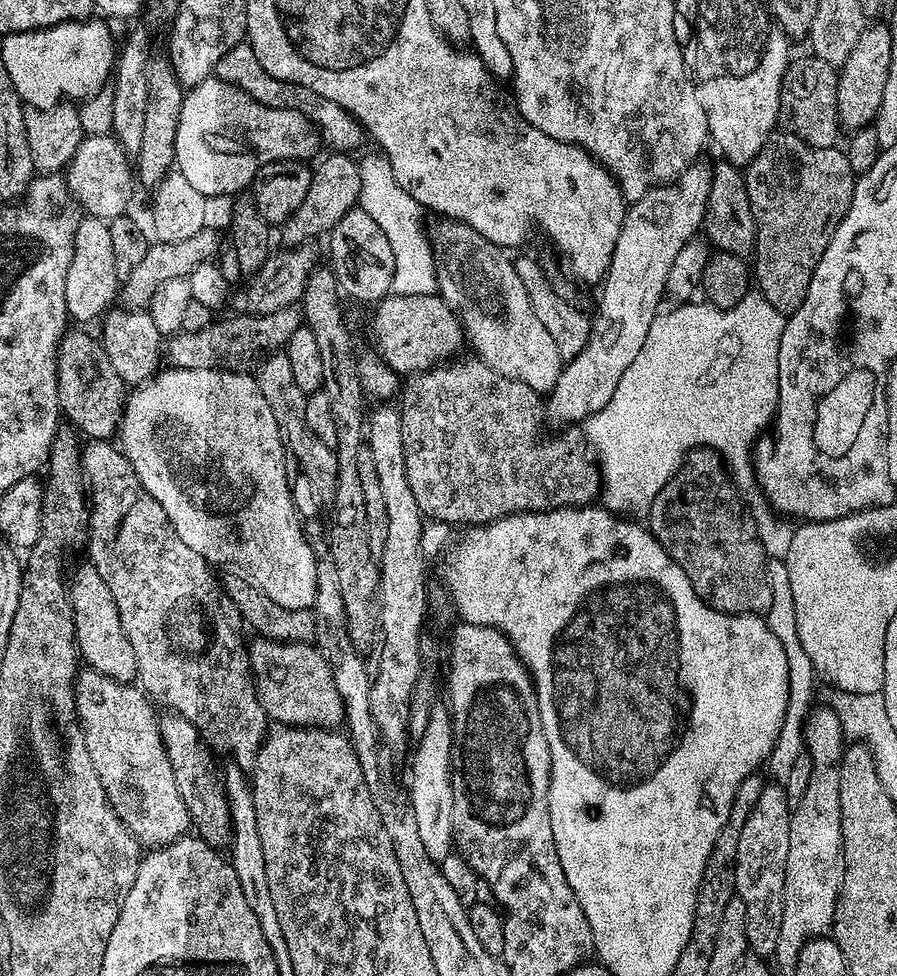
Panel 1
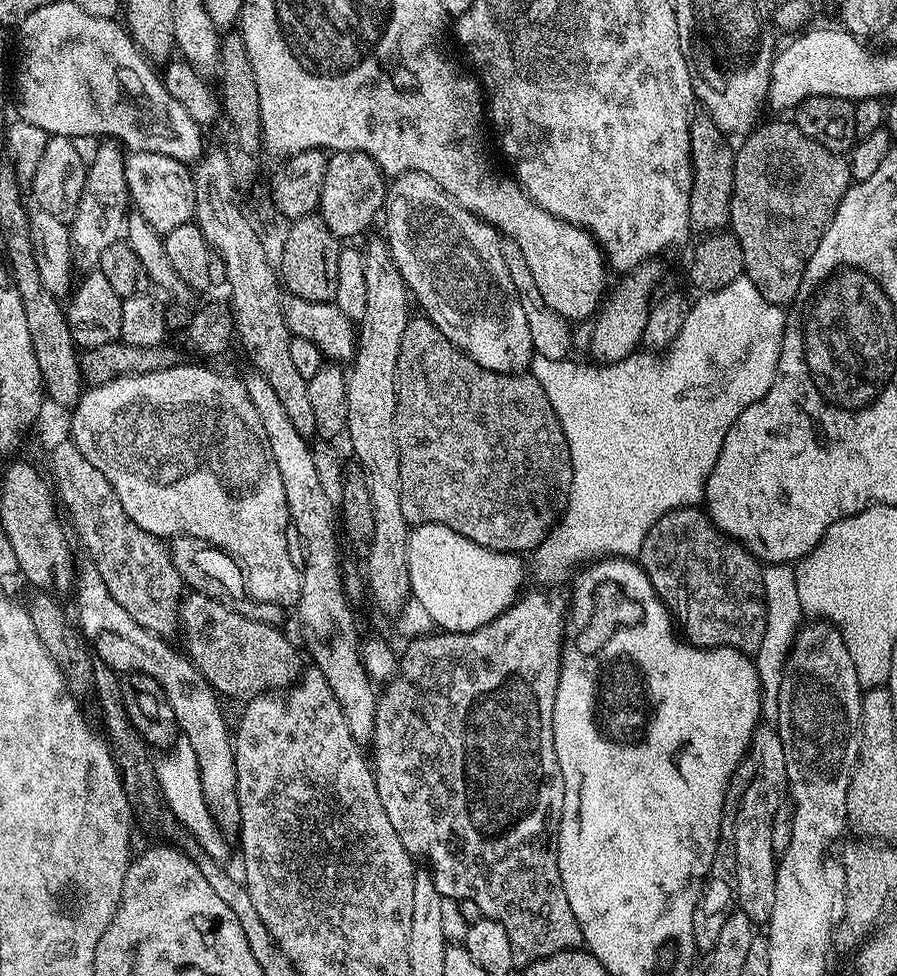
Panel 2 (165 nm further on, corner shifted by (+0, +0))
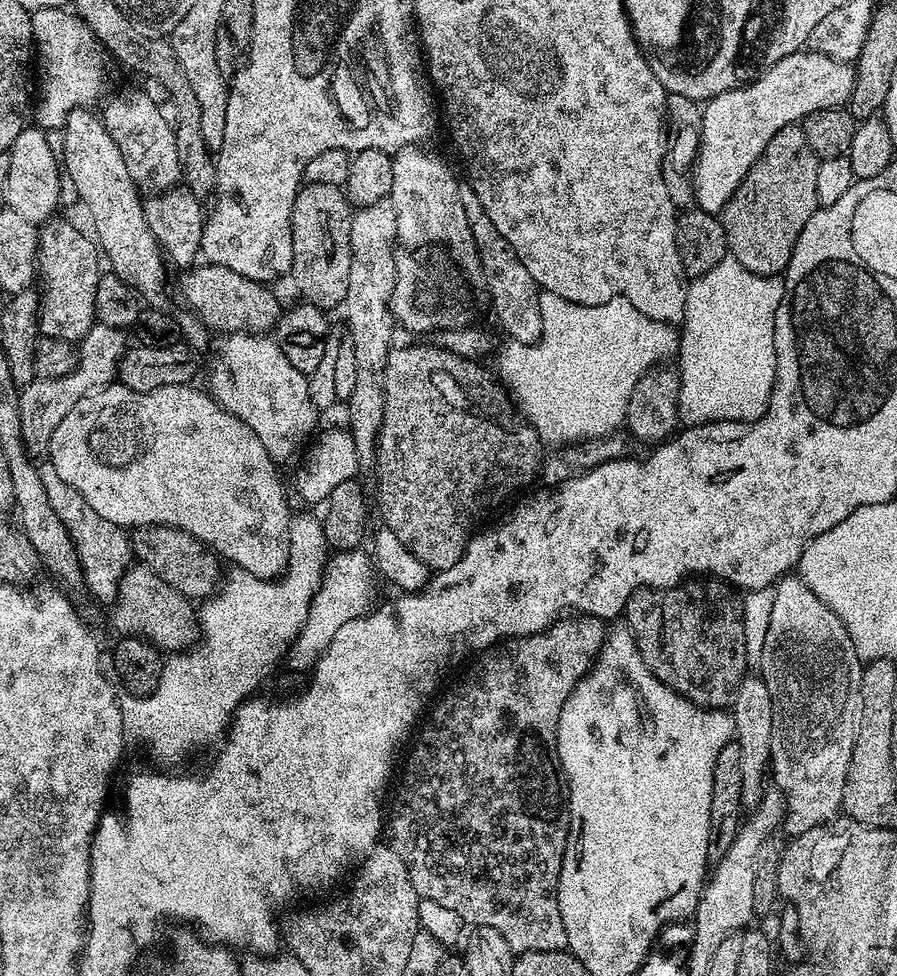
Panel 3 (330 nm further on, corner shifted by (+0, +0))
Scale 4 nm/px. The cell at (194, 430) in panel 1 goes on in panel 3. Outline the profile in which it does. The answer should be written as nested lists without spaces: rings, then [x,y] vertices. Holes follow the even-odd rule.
[[[113,382],[108,387],[82,398],[82,402],[78,402],[78,406],[74,406],[74,410],[70,410],[70,414],[66,414],[62,422],[58,422],[58,430],[54,430],[48,443],[47,459],[54,466],[54,470],[58,470],[58,478],[74,486],[74,490],[78,490],[78,494],[86,498],[90,508],[102,514],[106,522],[114,522],[125,530],[135,530],[145,524],[165,524],[171,528],[181,528],[183,532],[188,532],[196,540],[207,544],[217,557],[225,561],[228,559],[229,565],[248,571],[263,580],[275,580],[283,576],[284,569],[288,567],[290,522],[293,518],[293,513],[288,512],[288,496],[284,493],[284,484],[276,473],[277,461],[272,460],[270,454],[266,454],[266,446],[258,442],[258,434],[254,434],[254,430],[250,430],[246,422],[227,412],[215,395],[207,396],[202,389],[192,387],[196,386],[186,383],[162,386],[149,392],[135,392],[122,383]]]

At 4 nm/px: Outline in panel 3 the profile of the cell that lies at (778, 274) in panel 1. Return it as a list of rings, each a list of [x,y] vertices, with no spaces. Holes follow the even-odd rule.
[[[788,124],[762,150],[758,162],[750,166],[746,178],[734,190],[730,202],[726,202],[723,212],[719,213],[718,219],[728,243],[729,253],[759,276],[779,277],[787,272],[788,263],[794,254],[794,246],[810,218],[815,214],[816,209],[821,207],[818,198],[818,166],[821,159],[814,150],[810,150],[810,142],[806,142],[806,134],[800,124]]]

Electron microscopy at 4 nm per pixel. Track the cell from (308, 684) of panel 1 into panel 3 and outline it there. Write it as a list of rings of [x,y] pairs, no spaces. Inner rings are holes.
[[[139,562],[133,563],[124,573],[111,608],[112,628],[120,632],[116,634],[121,637],[141,637],[168,654],[189,649],[198,640],[198,612],[193,601]]]

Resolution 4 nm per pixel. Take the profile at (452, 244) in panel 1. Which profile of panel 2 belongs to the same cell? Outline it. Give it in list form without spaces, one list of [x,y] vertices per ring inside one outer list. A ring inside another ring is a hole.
[[[404,172],[387,185],[382,224],[383,220],[385,232],[383,235],[392,252],[392,261],[395,262],[396,269],[402,274],[404,283],[408,285],[409,293],[414,297],[415,303],[416,300],[420,303],[419,311],[432,320],[434,326],[438,326],[438,330],[442,330],[442,334],[446,334],[446,338],[450,338],[450,342],[454,342],[454,346],[458,346],[463,352],[468,353],[471,360],[478,362],[478,366],[491,372],[523,373],[531,365],[534,355],[530,342],[530,326],[526,323],[526,310],[522,310],[522,302],[516,292],[514,282],[510,282],[510,270],[506,270],[506,258],[502,258],[500,233],[490,227],[486,221],[478,219],[467,206],[459,204],[453,196],[446,194],[446,190],[442,190],[442,186],[438,186],[438,182],[434,182],[434,178],[421,172]]]

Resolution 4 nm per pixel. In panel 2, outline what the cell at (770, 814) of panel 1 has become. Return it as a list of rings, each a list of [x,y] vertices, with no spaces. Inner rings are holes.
[[[761,723],[752,735],[750,758],[754,762],[754,778],[750,786],[746,786],[746,794],[742,794],[742,802],[736,811],[734,822],[734,850],[736,851],[736,904],[739,911],[752,920],[753,925],[767,925],[770,910],[774,910],[774,882],[776,881],[776,866],[778,855],[771,846],[771,822],[775,811],[782,801],[782,790],[787,789],[786,758],[782,754],[782,738],[776,733],[775,727],[768,723]]]

